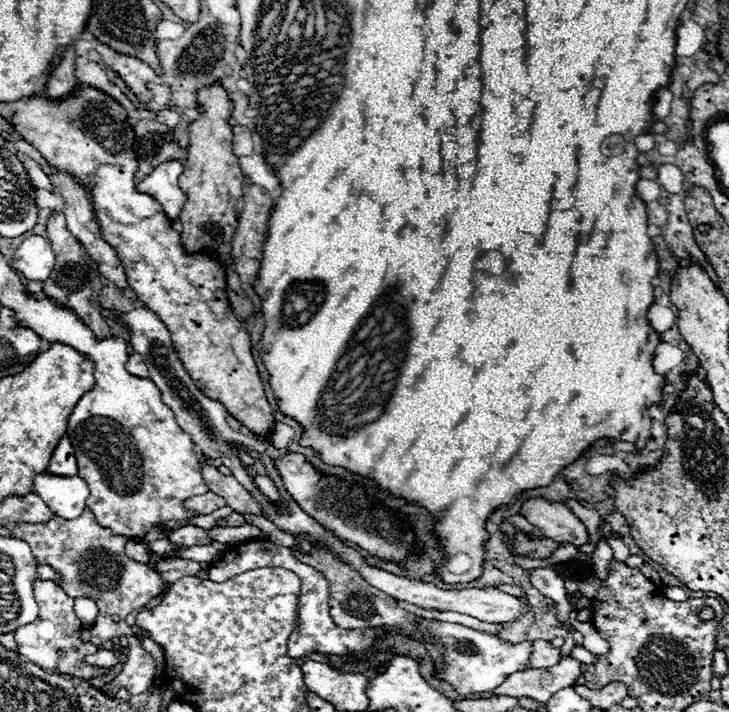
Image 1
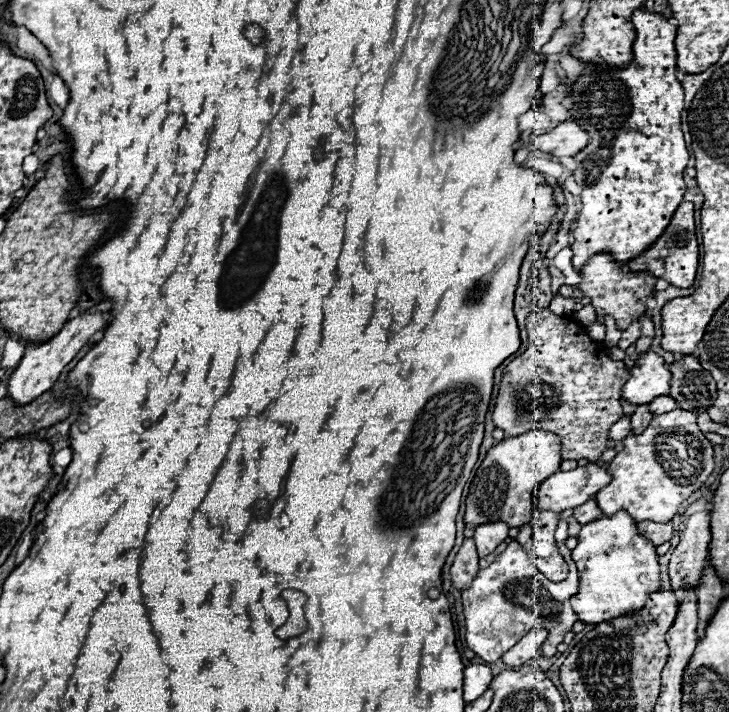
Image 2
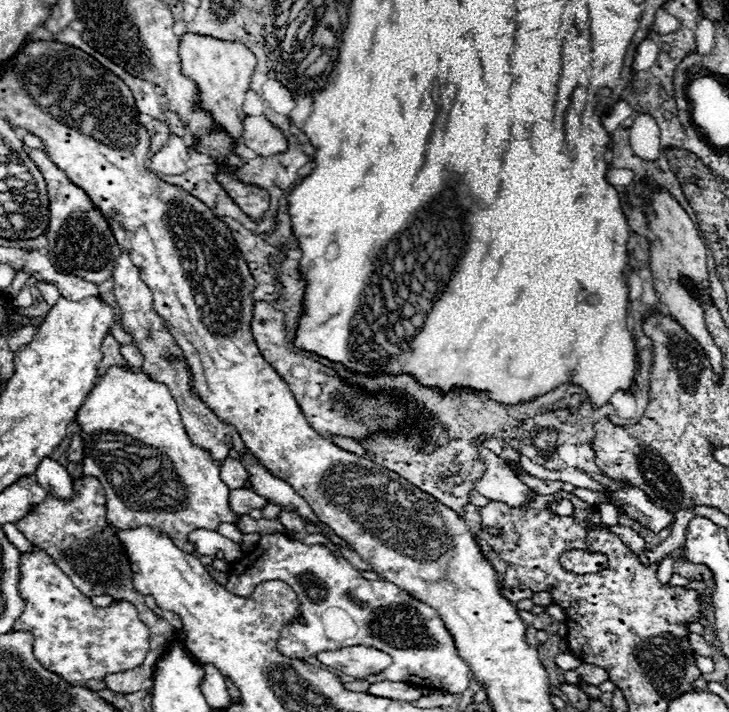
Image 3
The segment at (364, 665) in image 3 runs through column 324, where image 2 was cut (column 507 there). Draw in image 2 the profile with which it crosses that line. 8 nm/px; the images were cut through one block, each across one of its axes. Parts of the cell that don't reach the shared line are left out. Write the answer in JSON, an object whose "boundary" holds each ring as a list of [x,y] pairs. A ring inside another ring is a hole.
{"boundary":[[[544,628],[530,630],[512,650],[508,650],[502,656],[502,662],[512,666],[512,668],[520,668],[520,666],[528,664],[530,660],[540,656],[540,648],[542,648],[546,636],[548,636],[548,632],[544,632]]]}

